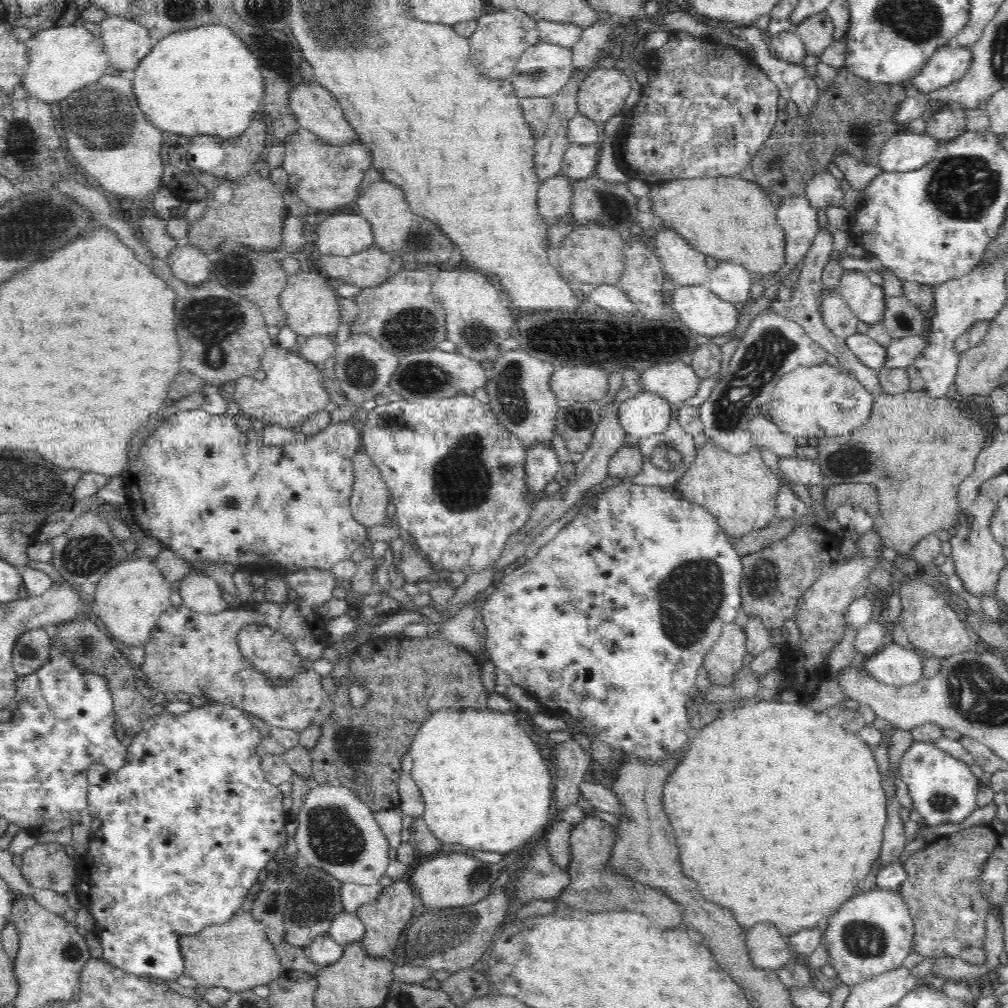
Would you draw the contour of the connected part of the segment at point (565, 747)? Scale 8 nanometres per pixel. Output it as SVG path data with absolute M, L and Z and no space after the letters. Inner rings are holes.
M576 739L551 745L555 749L555 758L551 758L557 763L557 782L553 792L553 812L552 821L562 820L560 813L572 804L577 804L580 789L578 786L585 781L585 773L591 764L591 757L586 753Z

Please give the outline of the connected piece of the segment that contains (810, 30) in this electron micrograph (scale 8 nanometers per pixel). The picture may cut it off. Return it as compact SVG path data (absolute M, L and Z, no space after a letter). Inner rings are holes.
M825 11L818 12L806 18L800 26L796 26L794 31L800 35L807 55L821 56L822 52L833 42L834 24Z

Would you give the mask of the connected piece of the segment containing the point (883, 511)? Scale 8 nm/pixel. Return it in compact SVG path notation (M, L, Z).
M924 391L876 397L868 420L846 435L822 437L818 440L816 462L825 477L826 486L864 482L878 491L880 510L873 526L882 544L911 557L912 549L928 534L952 532L960 513L958 490L960 484L975 470L975 463L988 435L982 424L982 410L968 405L969 399L950 399L948 395L935 398Z

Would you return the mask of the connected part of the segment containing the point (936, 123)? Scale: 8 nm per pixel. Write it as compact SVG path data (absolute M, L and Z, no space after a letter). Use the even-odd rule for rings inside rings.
M946 105L927 120L925 134L939 142L950 141L967 132L967 122L964 108Z

